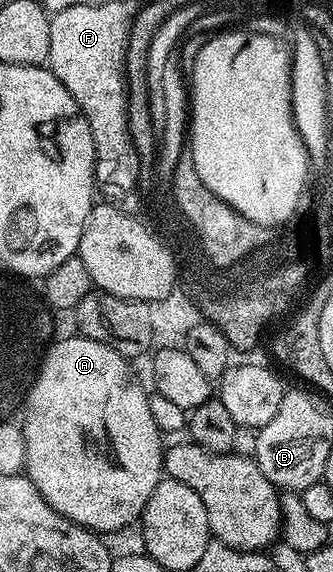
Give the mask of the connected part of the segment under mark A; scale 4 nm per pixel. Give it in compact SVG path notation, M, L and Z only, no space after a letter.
M72 334L68 340L58 341L56 339L42 357L38 375L25 397L25 407L22 409L24 412L21 427L25 438L25 458L27 459L25 475L27 479L33 482L33 486L43 495L45 502L49 502L49 506L53 506L53 510L57 510L57 514L85 526L90 532L100 534L132 527L142 517L143 506L149 498L149 494L153 494L153 490L165 476L163 470L165 444L159 441L161 439L159 427L157 422L153 422L153 414L149 414L148 393L143 392L142 386L135 381L135 376L127 364L130 364L128 357L117 354L117 350L113 350L101 342L93 342L84 336Z

